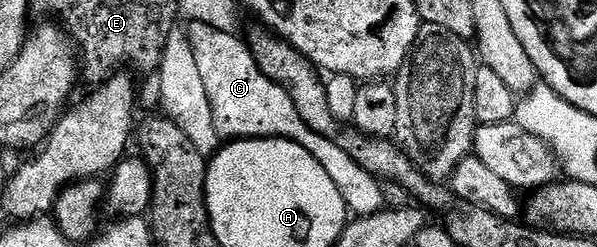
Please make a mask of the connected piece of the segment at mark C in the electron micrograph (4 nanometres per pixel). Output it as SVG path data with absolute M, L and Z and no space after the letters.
M193 24L187 28L187 37L195 51L205 94L209 94L209 106L213 106L213 126L217 126L219 137L227 142L273 139L297 142L305 146L305 150L321 162L325 174L333 178L333 186L341 190L348 213L361 217L384 211L383 184L379 177L353 162L335 140L317 134L317 130L311 130L305 124L305 118L297 112L291 95L259 69L250 47L244 41L242 44L238 35L221 34L221 30L213 30L213 26Z

